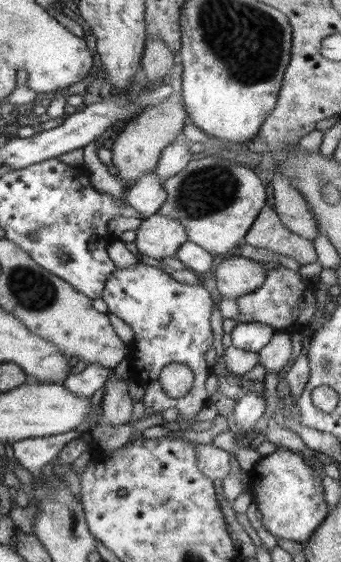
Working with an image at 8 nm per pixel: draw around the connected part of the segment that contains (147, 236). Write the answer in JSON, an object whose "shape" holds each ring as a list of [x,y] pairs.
{"shape":[[[157,213],[140,223],[134,242],[140,253],[160,260],[175,257],[178,247],[181,247],[185,240],[185,227],[176,219]]]}

